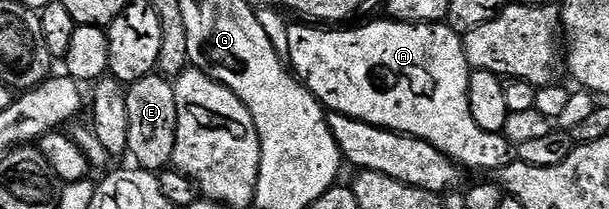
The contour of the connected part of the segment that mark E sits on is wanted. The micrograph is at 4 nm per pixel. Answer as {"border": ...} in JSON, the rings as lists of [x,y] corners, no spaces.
{"border":[[[151,75],[133,82],[125,94],[128,117],[129,156],[134,156],[146,171],[162,169],[174,159],[178,142],[178,108],[173,84],[165,76]]]}

